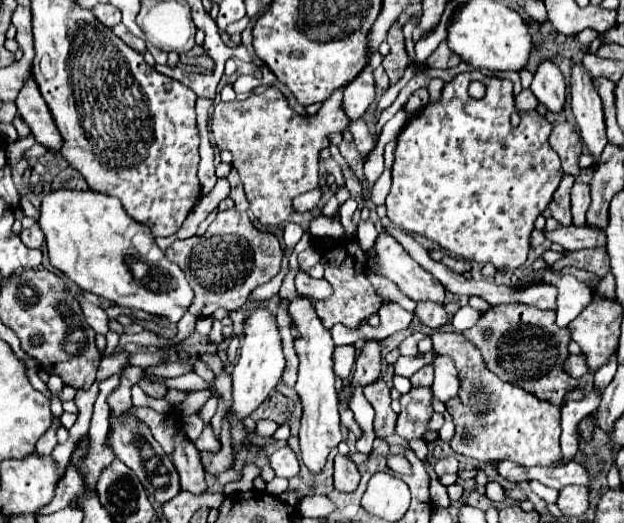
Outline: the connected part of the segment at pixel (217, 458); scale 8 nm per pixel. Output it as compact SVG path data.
M221 418L221 450L219 452L201 452L201 460L206 471L231 470L235 452L231 444L231 426L225 426L225 420Z

